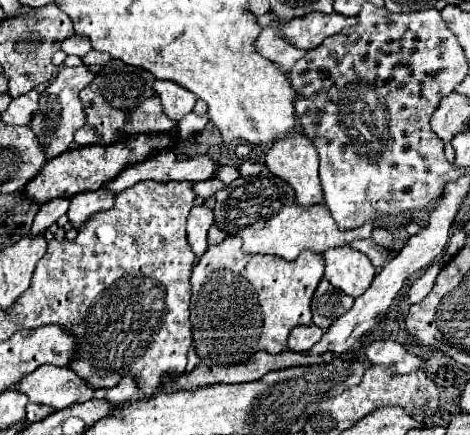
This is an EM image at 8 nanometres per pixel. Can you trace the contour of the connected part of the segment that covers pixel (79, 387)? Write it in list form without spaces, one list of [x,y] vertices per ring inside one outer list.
[[[40,365],[16,385],[30,401],[66,409],[66,405],[84,403],[94,397],[94,389],[82,381],[70,367]]]

